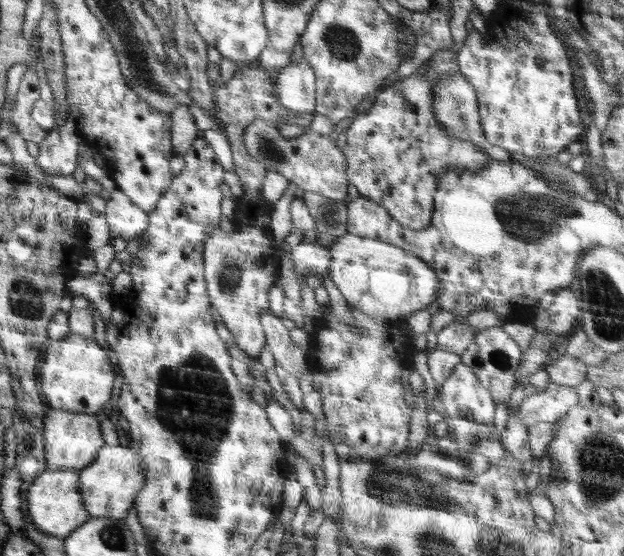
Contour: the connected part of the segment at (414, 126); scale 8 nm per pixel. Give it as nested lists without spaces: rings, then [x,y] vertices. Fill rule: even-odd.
[[[454,43],[451,49],[439,51],[433,55],[429,59],[429,61],[432,60],[433,67],[427,70],[427,74],[417,76],[416,72],[405,80],[395,82],[394,85],[381,90],[377,97],[375,96],[375,102],[370,109],[357,116],[351,126],[337,136],[336,146],[341,153],[344,153],[349,183],[355,185],[365,199],[384,207],[393,219],[415,232],[430,224],[434,212],[433,200],[438,186],[438,175],[441,172],[454,172],[455,168],[478,172],[491,160],[482,147],[468,141],[461,141],[446,131],[434,118],[432,112],[432,97],[434,96],[432,91],[436,81],[439,78],[454,76],[459,72],[458,49],[459,44]]]

